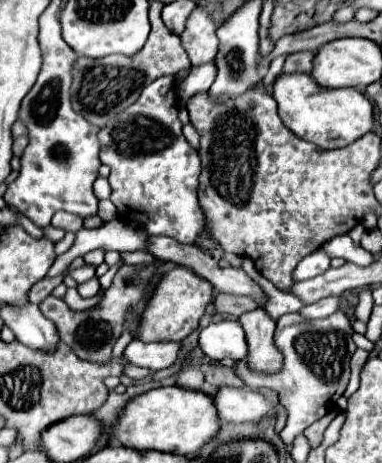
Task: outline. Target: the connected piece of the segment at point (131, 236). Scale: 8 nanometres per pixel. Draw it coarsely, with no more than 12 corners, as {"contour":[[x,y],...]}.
{"contour":[[123,219],[77,231],[47,277],[93,249],[147,251],[149,233]]}

